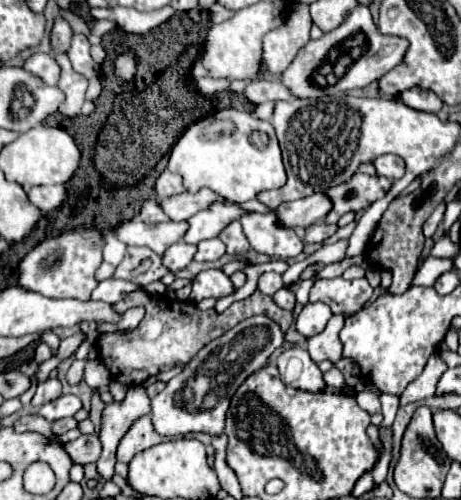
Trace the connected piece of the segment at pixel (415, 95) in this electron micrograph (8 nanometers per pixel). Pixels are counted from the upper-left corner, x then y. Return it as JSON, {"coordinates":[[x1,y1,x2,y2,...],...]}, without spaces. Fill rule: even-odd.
{"coordinates":[[411,89,411,91,405,91,401,95,401,101,411,107,411,109,417,109,417,111,427,111,427,113,437,113,443,103,441,99,433,93,433,91,423,91,423,89]]}

